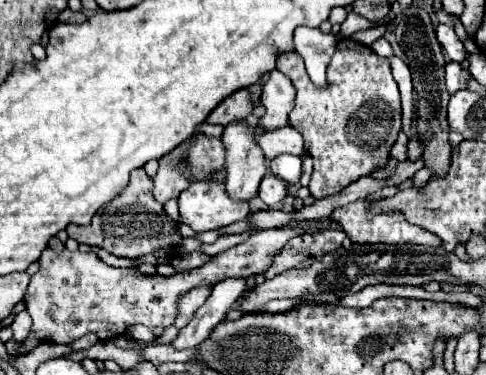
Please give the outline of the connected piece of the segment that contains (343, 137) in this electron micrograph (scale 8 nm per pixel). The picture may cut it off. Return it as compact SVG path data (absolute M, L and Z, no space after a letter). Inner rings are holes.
M339 40L327 68L329 86L325 90L319 90L309 82L297 52L279 54L277 70L289 76L297 90L289 124L303 134L305 150L313 158L313 174L309 182L313 198L319 200L337 194L349 182L369 176L373 170L385 166L389 150L401 130L399 90L387 58L379 58L371 48L355 40Z

